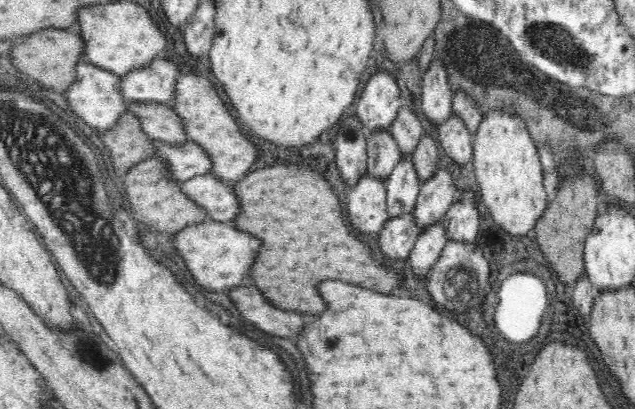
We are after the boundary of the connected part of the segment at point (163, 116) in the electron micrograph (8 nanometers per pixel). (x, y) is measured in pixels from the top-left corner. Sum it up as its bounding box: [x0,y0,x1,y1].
[125,100,188,145]

